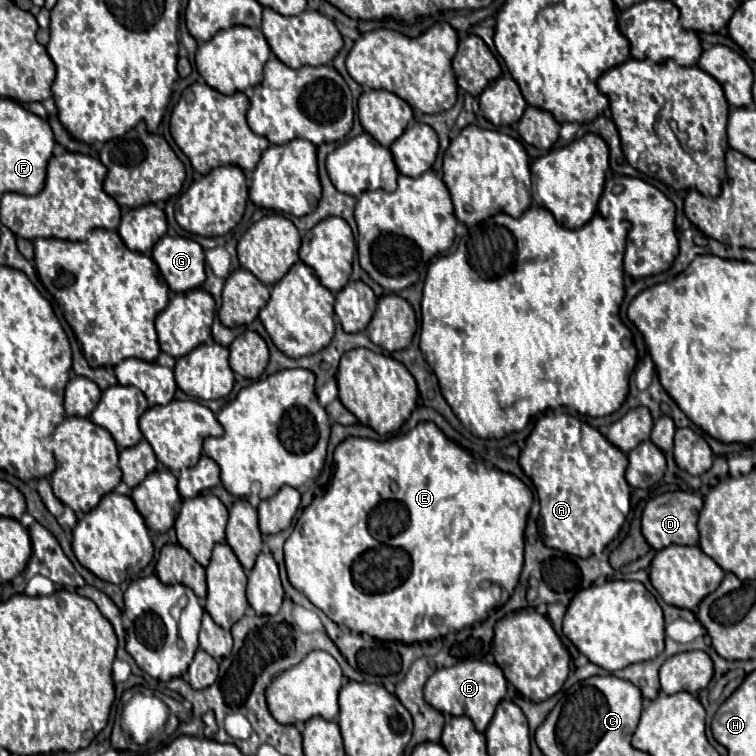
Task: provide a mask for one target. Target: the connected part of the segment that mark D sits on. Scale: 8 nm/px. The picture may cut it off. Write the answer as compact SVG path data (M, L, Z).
M671 491L671 493L663 493L649 499L641 519L641 529L647 543L657 551L669 545L699 545L697 517L701 507L703 507L703 497L695 493L687 493L687 491Z

